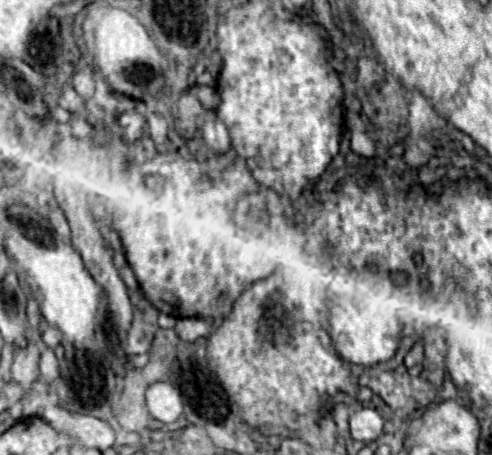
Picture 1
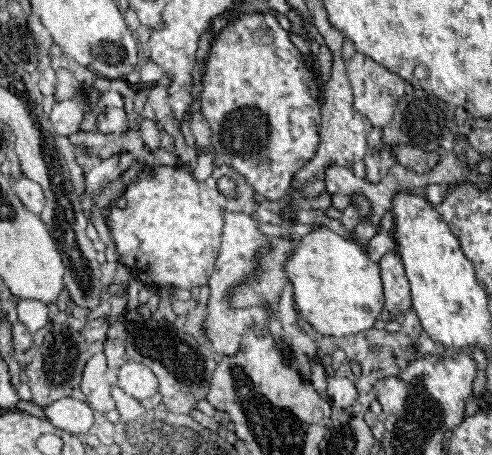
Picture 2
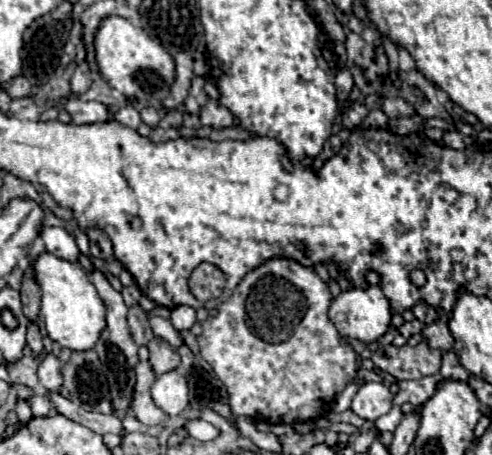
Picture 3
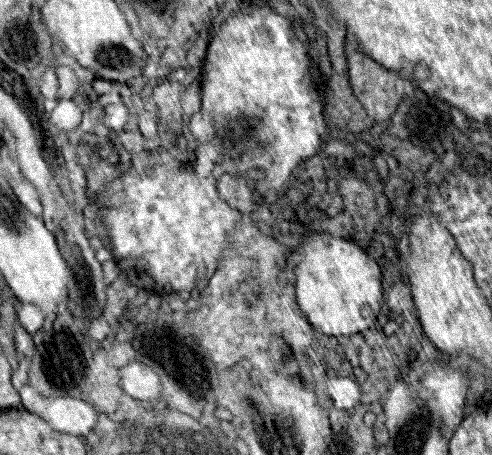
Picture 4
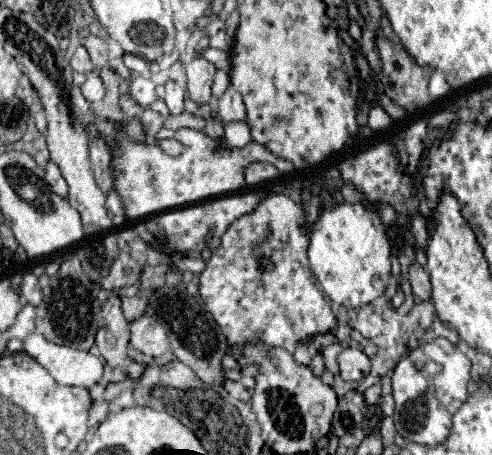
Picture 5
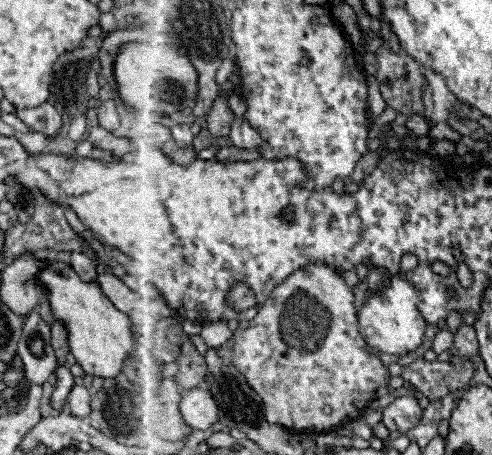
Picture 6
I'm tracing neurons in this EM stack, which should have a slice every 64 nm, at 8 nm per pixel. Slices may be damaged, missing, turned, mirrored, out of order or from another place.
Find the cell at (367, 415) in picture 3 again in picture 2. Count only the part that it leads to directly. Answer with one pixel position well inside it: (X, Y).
(343, 394)

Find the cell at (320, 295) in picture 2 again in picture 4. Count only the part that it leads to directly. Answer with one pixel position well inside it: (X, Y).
(340, 289)

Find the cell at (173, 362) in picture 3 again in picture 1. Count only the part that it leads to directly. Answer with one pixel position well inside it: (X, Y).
(164, 351)

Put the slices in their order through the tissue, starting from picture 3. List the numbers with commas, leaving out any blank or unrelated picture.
3, 6, 1, 5, 4, 2

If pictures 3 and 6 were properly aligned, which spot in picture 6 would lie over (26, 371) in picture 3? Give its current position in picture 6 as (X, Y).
(57, 403)

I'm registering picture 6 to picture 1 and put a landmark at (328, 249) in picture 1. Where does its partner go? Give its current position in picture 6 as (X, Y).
(365, 244)

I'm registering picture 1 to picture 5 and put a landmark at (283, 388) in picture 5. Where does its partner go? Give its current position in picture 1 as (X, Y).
(294, 448)

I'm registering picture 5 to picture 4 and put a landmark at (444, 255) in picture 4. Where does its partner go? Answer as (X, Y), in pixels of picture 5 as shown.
(456, 224)

